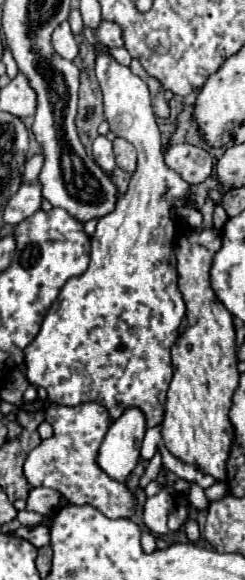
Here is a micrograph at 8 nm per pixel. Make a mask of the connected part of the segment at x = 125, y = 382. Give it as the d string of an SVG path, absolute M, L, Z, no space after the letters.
M100 42L94 46L96 48L96 78L100 82L100 88L102 88L102 94L104 94L104 116L110 124L110 130L128 140L136 152L138 152L138 168L136 172L132 174L132 180L130 180L130 186L128 186L128 192L116 202L114 210L110 214L106 214L106 218L100 218L98 224L96 224L96 232L92 236L92 252L90 252L90 264L88 264L88 270L78 276L78 278L70 278L66 282L66 286L60 290L56 302L50 306L42 326L40 326L40 332L36 334L34 342L30 342L30 346L26 346L24 350L24 364L26 364L26 378L30 384L34 386L40 386L40 388L46 388L48 392L48 400L54 402L54 404L62 404L62 406L78 406L82 402L98 402L102 404L108 412L110 412L110 418L116 420L124 408L128 406L136 406L140 408L144 414L146 414L146 422L148 426L156 426L162 422L162 416L164 416L164 400L166 400L166 390L168 390L168 384L172 380L172 360L170 360L170 348L174 346L174 342L178 340L178 326L184 318L184 312L186 312L186 306L184 306L184 300L182 300L182 294L178 290L178 274L176 274L176 258L174 258L174 241L176 236L176 227L174 222L170 218L170 210L174 208L176 200L188 200L188 182L184 182L174 170L170 170L164 162L164 154L162 154L162 142L160 142L160 132L158 132L158 124L156 124L156 116L152 112L152 104L150 104L150 92L148 92L148 86L130 72L128 66L122 66L118 64L112 56L110 56L110 48L108 46L102 46Z

